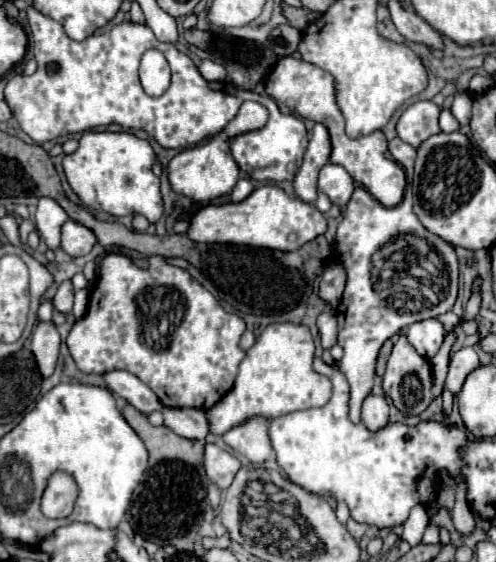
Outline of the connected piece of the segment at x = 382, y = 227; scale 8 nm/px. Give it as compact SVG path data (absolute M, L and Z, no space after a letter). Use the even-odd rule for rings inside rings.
M356 188L346 206L344 220L340 222L336 232L336 250L340 262L348 270L346 290L336 309L338 344L344 348L344 356L338 368L342 370L352 388L350 420L358 422L360 402L368 396L368 390L372 390L374 384L374 366L380 346L388 338L398 334L398 330L420 320L442 316L444 312L452 310L458 294L458 256L452 244L428 232L420 224L420 220L412 212L410 192L398 206L386 208L364 188ZM400 234L406 236L406 268L402 266L400 270L400 286L384 284L384 292L376 292L372 282L372 256L378 248L382 248Z

